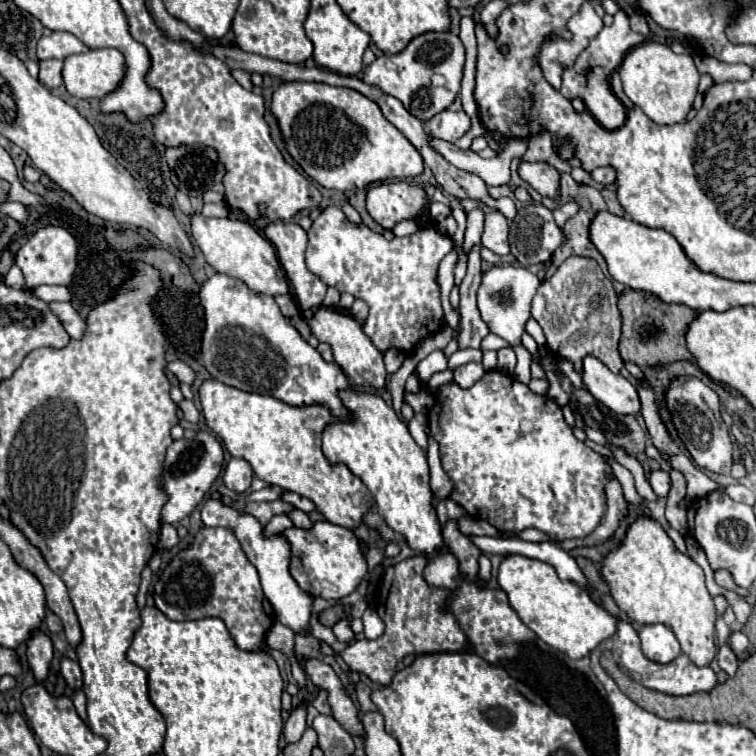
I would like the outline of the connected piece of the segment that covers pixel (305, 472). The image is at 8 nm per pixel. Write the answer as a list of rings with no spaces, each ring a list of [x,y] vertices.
[[[204,381],[200,387],[200,403],[206,425],[220,435],[232,457],[244,459],[256,477],[268,485],[294,491],[316,505],[316,511],[330,523],[358,529],[374,507],[374,497],[366,485],[344,465],[330,465],[322,453],[322,429],[332,413],[326,405],[314,403],[294,407],[270,395],[238,391],[218,381]]]

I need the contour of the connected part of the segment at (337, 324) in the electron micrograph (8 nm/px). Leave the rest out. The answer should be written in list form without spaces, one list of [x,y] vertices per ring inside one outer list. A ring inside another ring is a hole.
[[[318,307],[312,315],[312,319],[308,321],[312,333],[318,337],[318,341],[324,341],[332,347],[334,351],[334,361],[340,365],[340,369],[344,371],[344,375],[356,385],[356,387],[384,387],[386,383],[386,368],[383,356],[379,350],[373,345],[370,337],[362,331],[362,325],[344,311],[332,309],[332,307]]]

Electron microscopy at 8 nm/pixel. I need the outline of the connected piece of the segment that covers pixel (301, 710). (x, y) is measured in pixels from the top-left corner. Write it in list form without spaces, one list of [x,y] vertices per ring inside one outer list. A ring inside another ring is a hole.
[[[300,703],[292,709],[288,721],[284,723],[284,739],[286,743],[294,743],[294,741],[300,741],[302,733],[306,731],[306,717],[308,717],[308,703]]]

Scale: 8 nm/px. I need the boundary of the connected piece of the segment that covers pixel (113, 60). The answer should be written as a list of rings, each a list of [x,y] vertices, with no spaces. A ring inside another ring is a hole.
[[[92,49],[82,55],[70,55],[64,59],[62,77],[70,95],[78,99],[104,99],[122,85],[126,77],[126,59],[118,49]]]

